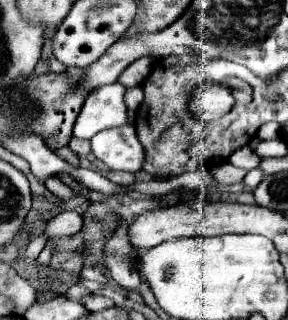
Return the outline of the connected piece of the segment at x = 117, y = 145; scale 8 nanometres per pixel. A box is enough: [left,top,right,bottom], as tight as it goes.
[92,127,144,173]

